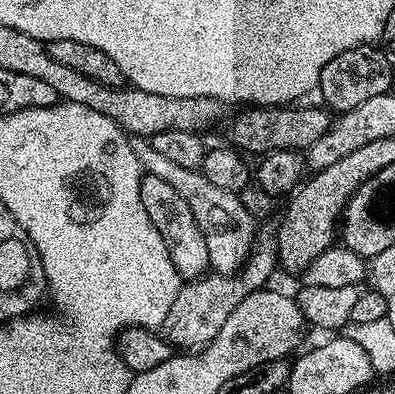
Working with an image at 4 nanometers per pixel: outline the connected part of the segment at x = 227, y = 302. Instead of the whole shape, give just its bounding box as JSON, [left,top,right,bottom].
[161,236,277,351]

